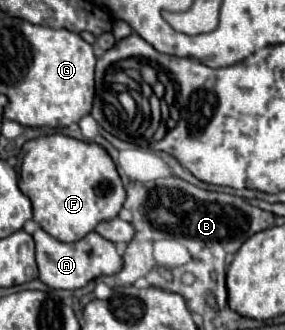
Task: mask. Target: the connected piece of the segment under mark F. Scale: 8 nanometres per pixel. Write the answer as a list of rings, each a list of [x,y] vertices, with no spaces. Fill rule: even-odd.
[[[64,134],[40,136],[34,140],[28,140],[22,146],[22,168],[20,168],[18,186],[20,186],[20,192],[28,196],[34,206],[34,222],[40,224],[44,232],[48,232],[60,242],[78,242],[88,232],[92,232],[96,224],[116,218],[126,200],[122,180],[108,152],[98,144],[74,140]]]

